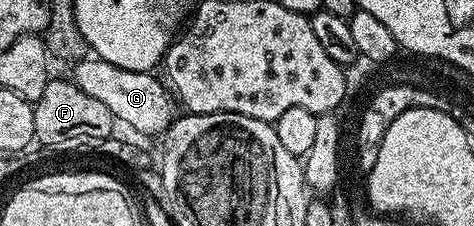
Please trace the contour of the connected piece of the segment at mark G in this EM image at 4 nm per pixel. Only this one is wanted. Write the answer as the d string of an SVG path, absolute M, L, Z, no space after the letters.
M100 59L92 60L81 61L74 67L71 73L73 82L83 91L87 91L87 95L92 95L93 98L99 99L99 103L104 103L107 111L111 111L111 115L120 124L122 121L123 124L130 125L137 133L164 134L175 119L175 101L166 82L160 76L153 77L157 75L152 72L127 71Z

